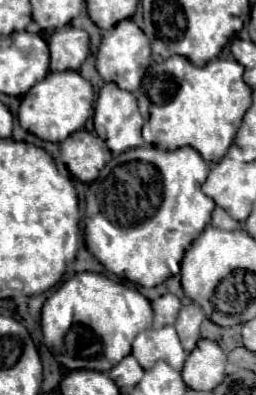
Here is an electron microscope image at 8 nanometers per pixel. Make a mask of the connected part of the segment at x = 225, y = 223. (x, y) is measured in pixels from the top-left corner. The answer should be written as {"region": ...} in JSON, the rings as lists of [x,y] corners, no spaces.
{"region":[[[216,208],[212,212],[212,224],[216,228],[220,228],[220,230],[236,230],[236,228],[240,228],[240,224],[236,220],[232,220],[222,208]]]}

